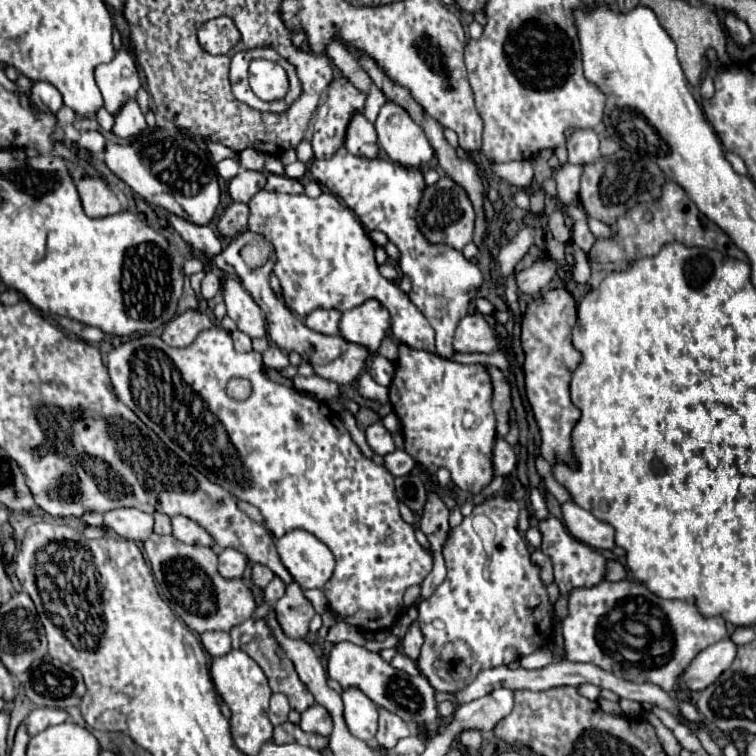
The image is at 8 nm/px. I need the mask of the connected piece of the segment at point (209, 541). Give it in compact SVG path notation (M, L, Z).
M177 515L171 519L173 521L173 535L181 541L181 543L197 543L197 545L205 545L205 547L213 547L215 541L213 537L201 527L197 525L195 521L183 517L183 515Z

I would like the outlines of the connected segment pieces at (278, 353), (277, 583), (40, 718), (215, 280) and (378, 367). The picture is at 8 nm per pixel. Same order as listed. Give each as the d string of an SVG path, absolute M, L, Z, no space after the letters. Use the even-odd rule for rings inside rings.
M271 345L265 353L263 353L263 363L265 367L271 367L271 369L277 369L277 371L283 371L287 365L289 365L289 357L283 355L283 351L275 345Z
M275 577L275 579L265 587L265 591L263 591L265 601L267 601L269 605L275 605L275 603L277 603L277 599L281 599L281 597L283 597L285 587L287 587L287 585L285 585L279 577Z
M33 709L27 717L27 723L29 723L29 735L37 735L41 733L43 729L51 727L51 725L59 725L59 723L65 723L69 719L69 715L65 711L55 711L55 709Z
M208 271L201 281L201 295L203 299L213 299L220 288L220 276L217 273Z
M375 355L373 361L369 363L369 375L373 377L373 381L377 381L379 385L389 385L391 383L391 377L393 377L393 363L381 355Z

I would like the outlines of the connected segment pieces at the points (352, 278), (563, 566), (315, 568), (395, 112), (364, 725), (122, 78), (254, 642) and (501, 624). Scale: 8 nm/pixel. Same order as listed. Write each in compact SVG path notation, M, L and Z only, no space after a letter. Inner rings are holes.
M261 189L255 193L249 201L249 229L263 235L269 243L275 247L277 263L275 263L275 275L281 281L285 303L291 311L295 311L301 319L305 319L315 309L339 309L347 311L353 309L367 299L377 299L383 307L391 313L391 333L399 343L407 343L409 347L423 349L423 351L435 351L435 331L427 323L425 315L411 303L409 295L399 289L397 283L387 281L377 267L375 261L375 245L367 237L367 231L355 217L355 213L345 207L333 193L321 193L317 199L311 199L307 195L289 195L289 193L273 193Z
M549 517L547 521L539 523L539 531L543 533L543 545L541 551L551 559L553 563L553 573L555 573L555 583L561 591L561 595L569 595L571 589L577 587L593 587L597 583L601 583L605 579L607 573L607 559L593 547L577 541L567 527L557 519L557 517Z
M289 531L275 541L277 553L301 589L321 589L333 575L335 557L325 543L307 531Z
M387 101L375 121L375 131L379 137L379 145L381 149L389 155L391 161L401 163L405 167L419 167L419 163L427 163L433 159L433 147L429 145L423 129L407 115L407 111L391 101Z
M357 687L343 689L341 693L345 705L345 721L353 737L371 743L377 733L377 705L363 695Z
M119 49L111 63L95 67L95 81L101 89L103 105L111 115L115 115L125 101L133 99L141 87L135 59L125 49Z
M247 619L241 625L235 625L231 629L231 641L233 641L233 649L245 651L251 659L255 659L259 663L259 667L265 671L265 675L269 679L271 691L287 695L287 699L289 699L289 703L295 711L303 713L307 707L311 707L315 703L313 695L307 691L307 687L299 679L291 659L287 659L285 651L279 647L279 643L277 643L277 639L275 639L275 635L273 635L273 631L271 631L271 627L267 625L265 619Z
M491 497L479 503L475 511L449 533L443 547L447 577L429 599L421 601L417 617L425 637L417 667L429 679L431 687L435 687L435 691L461 691L477 677L481 669L519 661L545 645L549 639L553 605L549 603L543 581L539 579L539 567L531 563L527 541L517 531L517 517L519 505L515 500ZM477 511L483 511L497 527L489 579L483 577L485 551L481 539L471 527L471 519Z

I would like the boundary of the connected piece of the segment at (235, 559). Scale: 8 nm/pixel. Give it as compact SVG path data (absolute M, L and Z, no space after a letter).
M223 549L219 553L219 573L227 579L243 577L247 569L247 557L235 549Z

